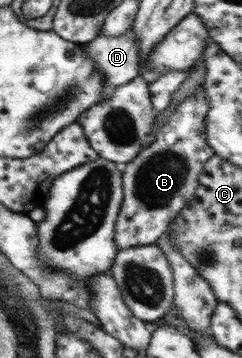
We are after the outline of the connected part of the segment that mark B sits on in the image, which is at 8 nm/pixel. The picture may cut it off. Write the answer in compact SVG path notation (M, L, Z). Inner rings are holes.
M200 82L194 92L190 92L168 116L166 125L160 126L152 143L140 150L140 153L123 166L123 201L115 223L115 243L121 251L132 247L155 244L159 238L168 233L178 213L186 207L186 203L194 198L198 189L198 177L202 175L204 163L215 155L206 139L206 116L210 109L208 96L204 92L203 82Z

